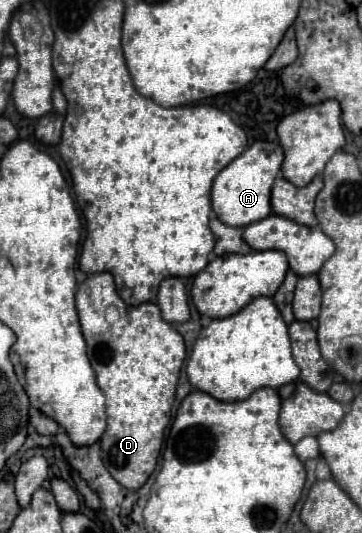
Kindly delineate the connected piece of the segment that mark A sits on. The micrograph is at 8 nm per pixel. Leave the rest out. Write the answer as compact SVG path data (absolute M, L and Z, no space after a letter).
M255 141L251 147L247 147L213 181L211 205L215 215L231 227L247 227L249 223L255 223L271 215L271 203L269 203L271 185L281 169L281 163L283 163L283 149L279 143Z

